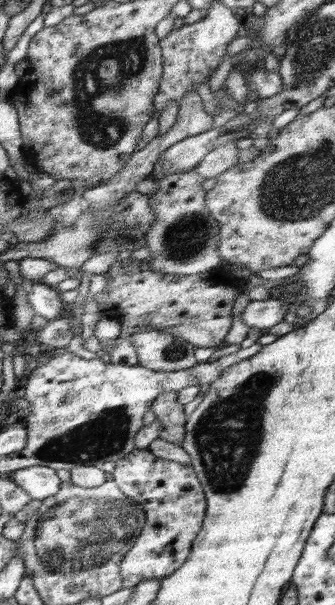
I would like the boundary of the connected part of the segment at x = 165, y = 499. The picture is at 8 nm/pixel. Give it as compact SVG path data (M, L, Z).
M135 448L116 461L113 479L120 489L137 502L143 511L145 526L137 543L120 562L122 588L134 587L145 579L161 579L173 575L188 560L200 533L206 511L202 483L192 464L181 464L156 457L149 449Z

